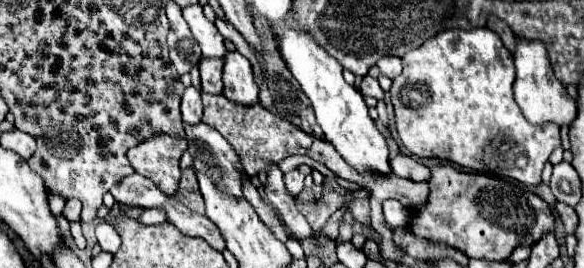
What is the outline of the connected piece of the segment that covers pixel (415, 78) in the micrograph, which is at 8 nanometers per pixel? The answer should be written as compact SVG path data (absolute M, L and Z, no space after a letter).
M486 27L472 31L446 29L430 41L408 51L402 57L404 69L392 79L390 99L396 115L396 131L404 147L416 157L438 157L458 163L466 169L512 177L524 185L538 185L544 163L550 153L560 147L558 125L530 125L512 97L514 61L512 53L502 45L500 37Z

